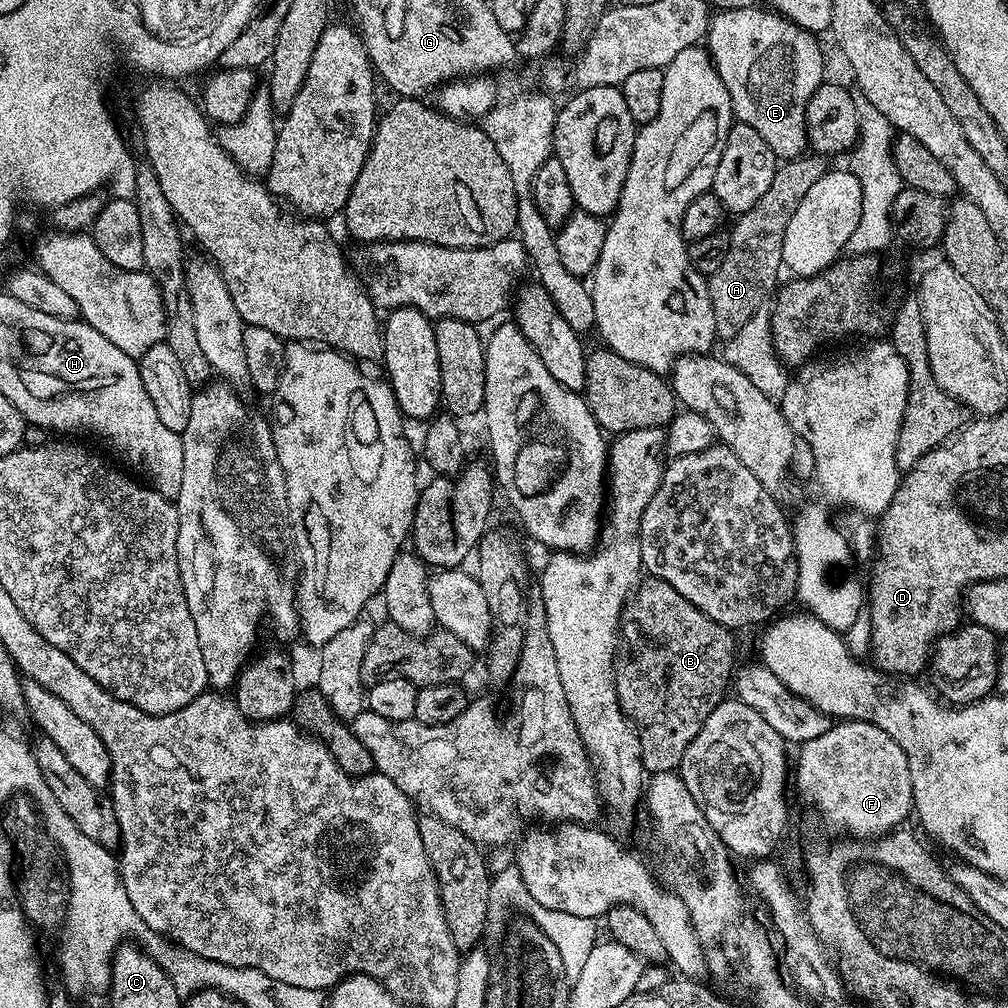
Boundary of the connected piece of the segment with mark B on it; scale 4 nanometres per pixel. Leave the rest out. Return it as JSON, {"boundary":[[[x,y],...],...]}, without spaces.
{"boundary":[[[644,578],[641,579],[640,585],[637,586],[635,592],[628,597],[628,603],[624,606],[624,613],[620,616],[618,636],[622,641],[622,651],[617,655],[614,665],[616,670],[616,693],[622,710],[636,727],[636,732],[640,736],[639,745],[642,747],[642,762],[645,771],[653,775],[677,771],[683,765],[685,752],[689,748],[690,742],[694,742],[694,738],[698,738],[698,730],[702,730],[706,718],[710,718],[710,710],[714,710],[725,700],[727,692],[724,691],[727,688],[729,691],[730,681],[734,676],[732,663],[736,660],[736,640],[732,637],[735,636],[733,629],[722,626],[718,622],[714,622],[714,618],[702,614],[702,610],[698,610],[698,606],[694,606],[694,602],[686,602],[686,598],[682,598],[682,594],[678,594],[678,590],[674,590],[674,586],[670,586],[670,582],[662,582],[655,578]]]}

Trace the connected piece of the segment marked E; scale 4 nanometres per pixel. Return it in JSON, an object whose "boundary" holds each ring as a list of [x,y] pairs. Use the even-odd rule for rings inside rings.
{"boundary":[[[753,6],[717,11],[708,25],[706,51],[712,57],[712,66],[730,94],[733,117],[741,124],[754,126],[754,130],[762,134],[766,146],[770,146],[777,161],[783,162],[805,155],[808,148],[808,131],[804,121],[806,106],[814,90],[825,83],[824,56],[820,53],[819,42],[816,41],[819,39],[813,33],[790,23],[775,10],[761,8]]]}

